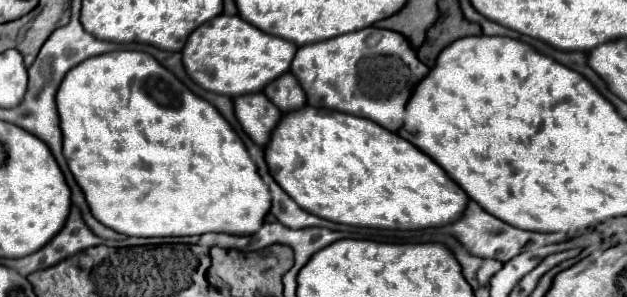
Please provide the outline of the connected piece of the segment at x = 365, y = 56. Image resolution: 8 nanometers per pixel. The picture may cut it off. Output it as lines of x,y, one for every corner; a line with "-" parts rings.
366,27
298,47
290,71
300,81
308,105
366,117
388,131
398,131
404,107
414,87
426,77
428,67
418,61
416,51
400,33

